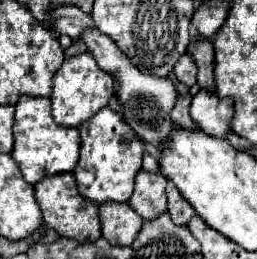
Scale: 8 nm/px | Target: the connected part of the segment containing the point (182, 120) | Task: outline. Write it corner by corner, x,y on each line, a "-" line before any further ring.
170,74
170,78
174,80
176,86
180,86
180,88
178,88
178,94
180,94
180,96
178,96
178,102
176,102
170,118
172,118
172,122
174,122
176,126
180,126
180,128
196,130
198,126
194,124
194,120
192,120
190,114
188,114
188,106
190,106
190,98
192,98
192,96
190,96
190,88
184,86
184,84
180,84
180,82
174,78
174,74

